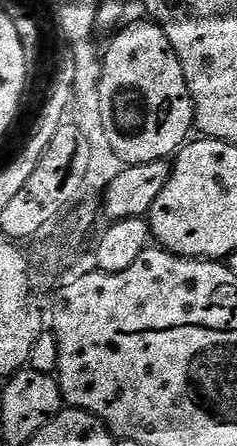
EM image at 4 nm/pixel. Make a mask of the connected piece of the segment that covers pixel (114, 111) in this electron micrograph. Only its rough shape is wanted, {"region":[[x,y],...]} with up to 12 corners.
{"region":[[151,19],[103,54],[100,124],[125,166],[171,158],[196,105]]}

